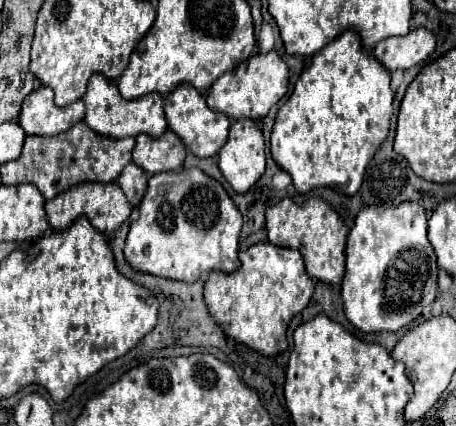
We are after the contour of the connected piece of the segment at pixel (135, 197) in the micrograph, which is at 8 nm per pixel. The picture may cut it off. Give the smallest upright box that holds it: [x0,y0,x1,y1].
[117,162,149,208]

